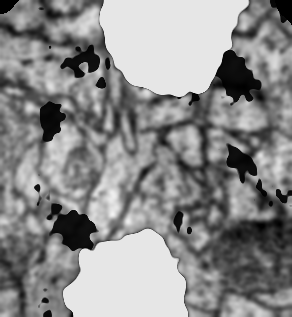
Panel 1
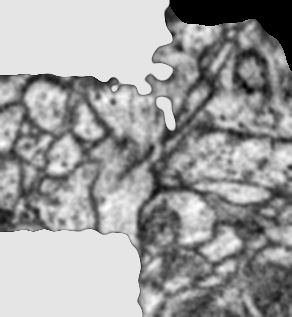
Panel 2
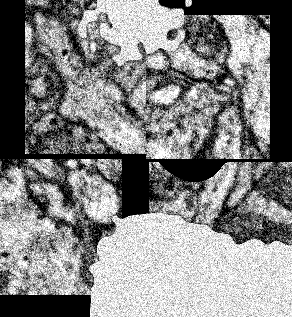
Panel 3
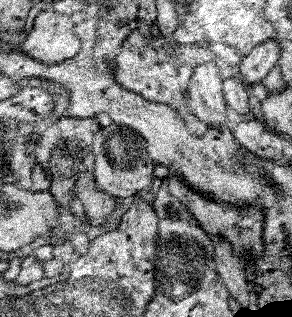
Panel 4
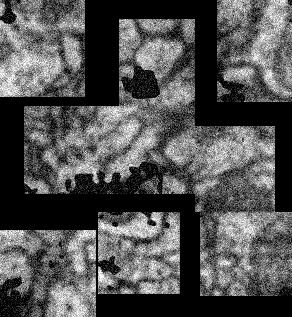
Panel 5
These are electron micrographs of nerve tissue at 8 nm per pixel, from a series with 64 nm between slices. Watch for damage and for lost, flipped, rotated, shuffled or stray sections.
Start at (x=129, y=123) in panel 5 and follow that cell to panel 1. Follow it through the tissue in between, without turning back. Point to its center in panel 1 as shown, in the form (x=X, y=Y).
(x=169, y=184)

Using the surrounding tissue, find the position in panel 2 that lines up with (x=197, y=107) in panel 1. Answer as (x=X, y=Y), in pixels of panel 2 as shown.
(x=77, y=117)

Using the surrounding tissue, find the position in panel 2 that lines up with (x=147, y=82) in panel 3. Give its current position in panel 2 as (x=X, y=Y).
(x=248, y=212)

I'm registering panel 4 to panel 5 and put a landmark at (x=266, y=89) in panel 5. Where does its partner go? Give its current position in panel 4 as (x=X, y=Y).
(x=276, y=228)

